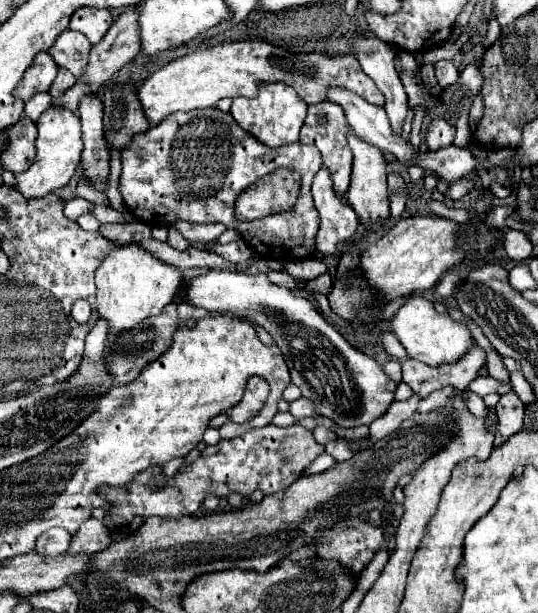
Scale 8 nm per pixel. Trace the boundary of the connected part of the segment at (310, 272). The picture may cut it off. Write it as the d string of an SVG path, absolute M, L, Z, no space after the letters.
M306 258L306 260L296 262L296 264L286 262L284 272L288 272L294 278L300 278L300 280L314 280L322 274L328 274L328 266L316 258Z

